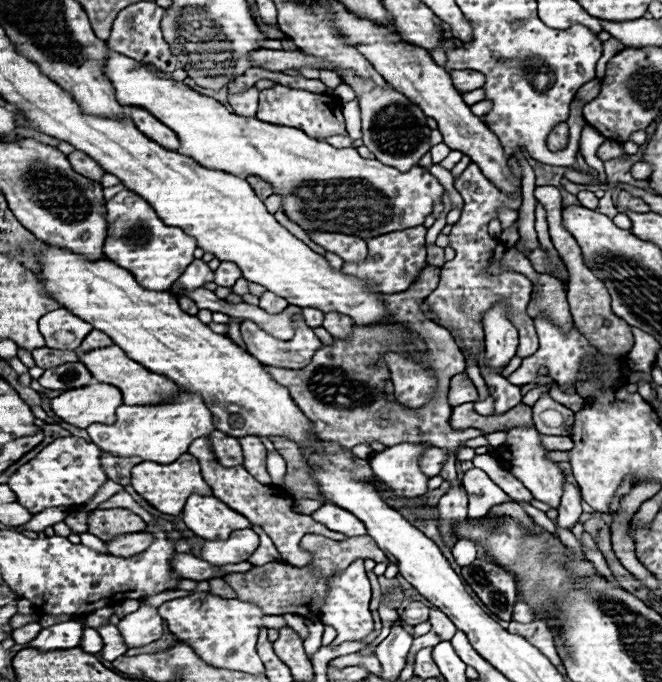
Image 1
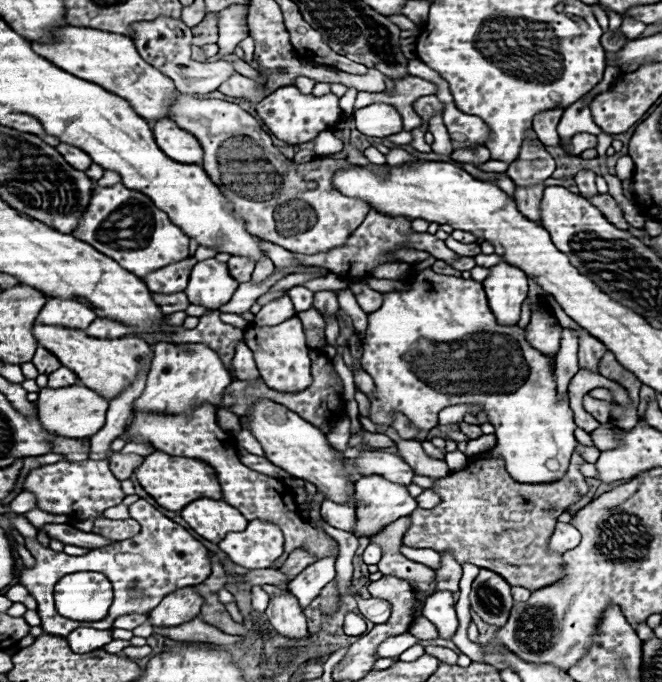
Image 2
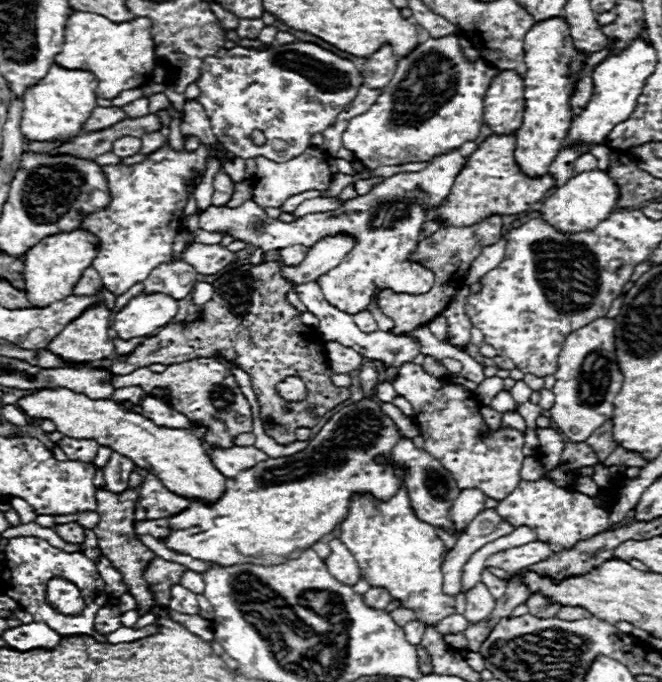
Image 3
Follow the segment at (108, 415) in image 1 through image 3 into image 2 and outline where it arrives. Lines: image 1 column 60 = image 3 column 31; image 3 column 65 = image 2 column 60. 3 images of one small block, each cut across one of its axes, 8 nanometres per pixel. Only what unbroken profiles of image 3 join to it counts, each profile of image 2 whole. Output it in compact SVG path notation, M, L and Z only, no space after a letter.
M68 386L60 390L42 388L38 394L38 418L48 432L66 438L90 438L104 426L108 400L86 386Z

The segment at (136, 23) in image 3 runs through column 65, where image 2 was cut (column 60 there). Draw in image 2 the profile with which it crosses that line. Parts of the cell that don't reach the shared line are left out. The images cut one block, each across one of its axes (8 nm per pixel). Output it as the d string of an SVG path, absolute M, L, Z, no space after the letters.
M62 26L56 44L38 44L32 42L34 52L54 62L58 68L94 82L102 86L106 92L112 92L130 102L130 106L146 120L158 120L168 116L172 100L176 98L178 90L172 80L160 74L152 64L148 64L138 52L132 38L92 28L78 28L78 26Z

